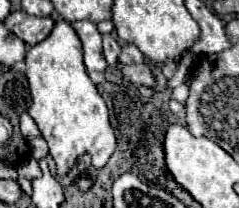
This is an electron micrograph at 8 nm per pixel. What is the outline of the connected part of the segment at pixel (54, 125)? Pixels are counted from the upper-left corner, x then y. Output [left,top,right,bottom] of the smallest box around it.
[27,20,115,174]

